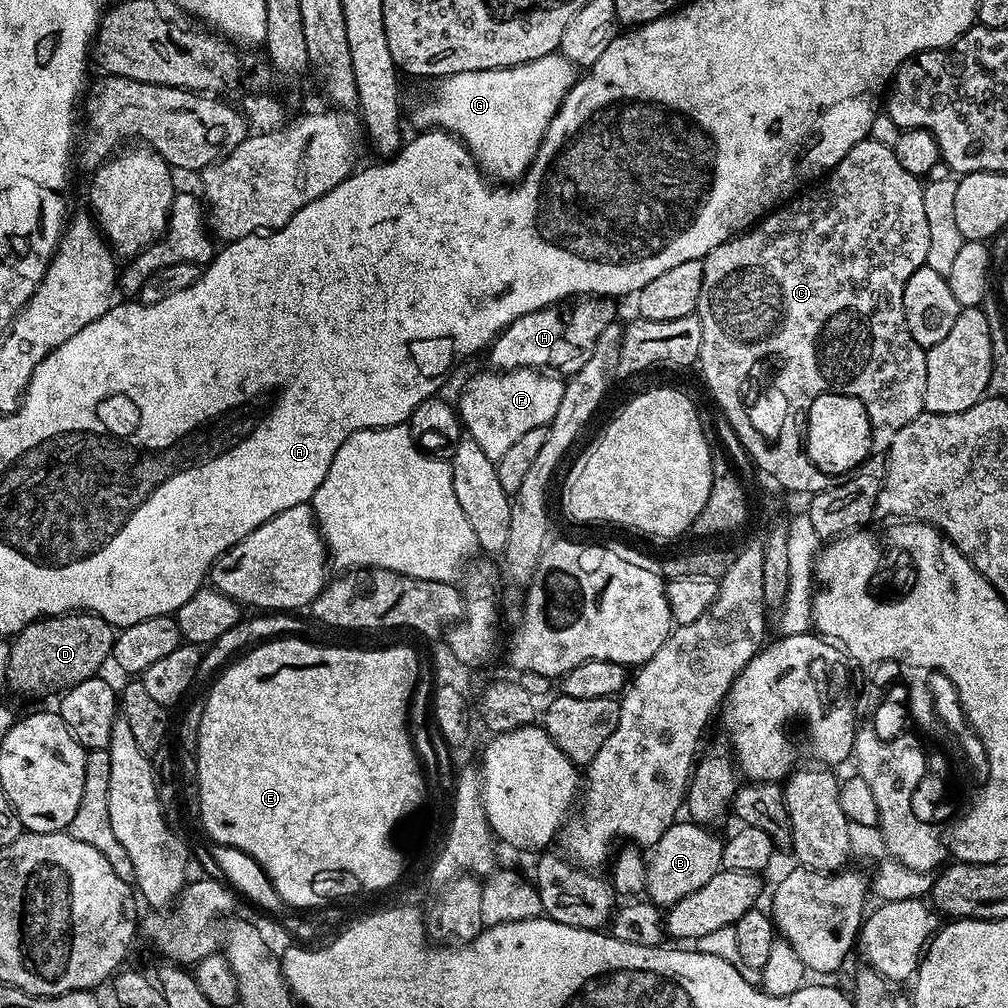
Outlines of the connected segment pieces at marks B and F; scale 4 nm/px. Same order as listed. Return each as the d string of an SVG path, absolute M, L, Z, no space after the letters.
M691 820L677 821L667 828L653 845L645 867L645 895L660 908L669 908L682 898L700 890L722 868L723 839L712 834L705 825Z
M534 368L495 374L483 371L470 377L468 385L461 390L458 411L463 431L482 446L486 458L498 461L514 442L518 442L518 438L522 438L522 434L543 428L552 421L562 402L565 381L559 375Z

